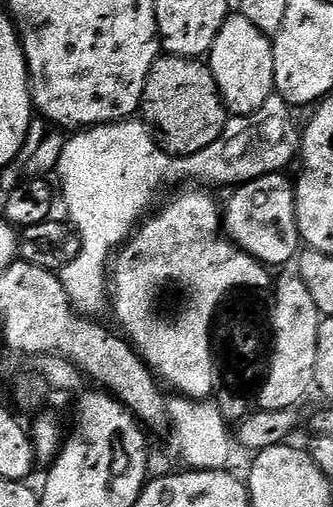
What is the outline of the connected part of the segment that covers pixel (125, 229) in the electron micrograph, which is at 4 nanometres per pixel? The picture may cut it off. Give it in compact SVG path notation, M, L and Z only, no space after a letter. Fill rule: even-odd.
M273 95L255 113L247 117L232 116L227 122L225 131L217 139L217 143L209 143L205 151L195 153L191 157L176 157L162 148L156 134L142 120L128 119L114 121L108 125L93 125L89 129L76 132L57 153L57 180L61 190L61 201L67 204L67 213L71 216L70 224L77 230L79 254L66 262L61 269L63 286L76 309L84 315L99 315L109 305L109 266L113 254L130 238L137 226L148 216L151 204L159 193L159 188L171 181L187 181L190 177L203 177L202 184L231 185L238 187L257 179L261 175L284 172L291 160L301 153L301 133L295 130L295 121L291 118L292 106L282 97Z

